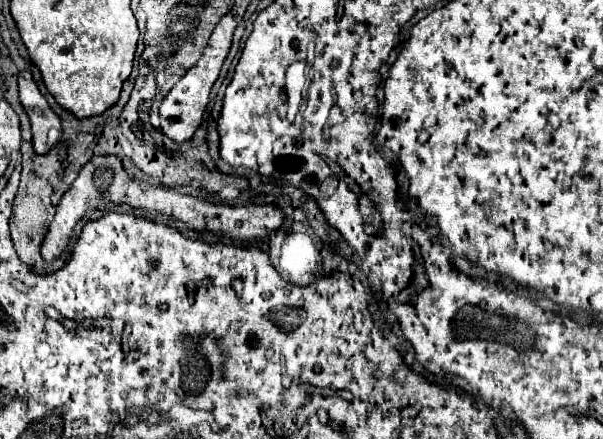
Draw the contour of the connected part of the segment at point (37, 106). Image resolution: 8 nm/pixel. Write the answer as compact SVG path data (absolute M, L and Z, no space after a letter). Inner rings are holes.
M29 70L19 74L19 100L31 120L33 148L37 154L47 154L51 148L47 144L47 134L51 128L61 130L59 116L49 108L45 96L39 92Z

